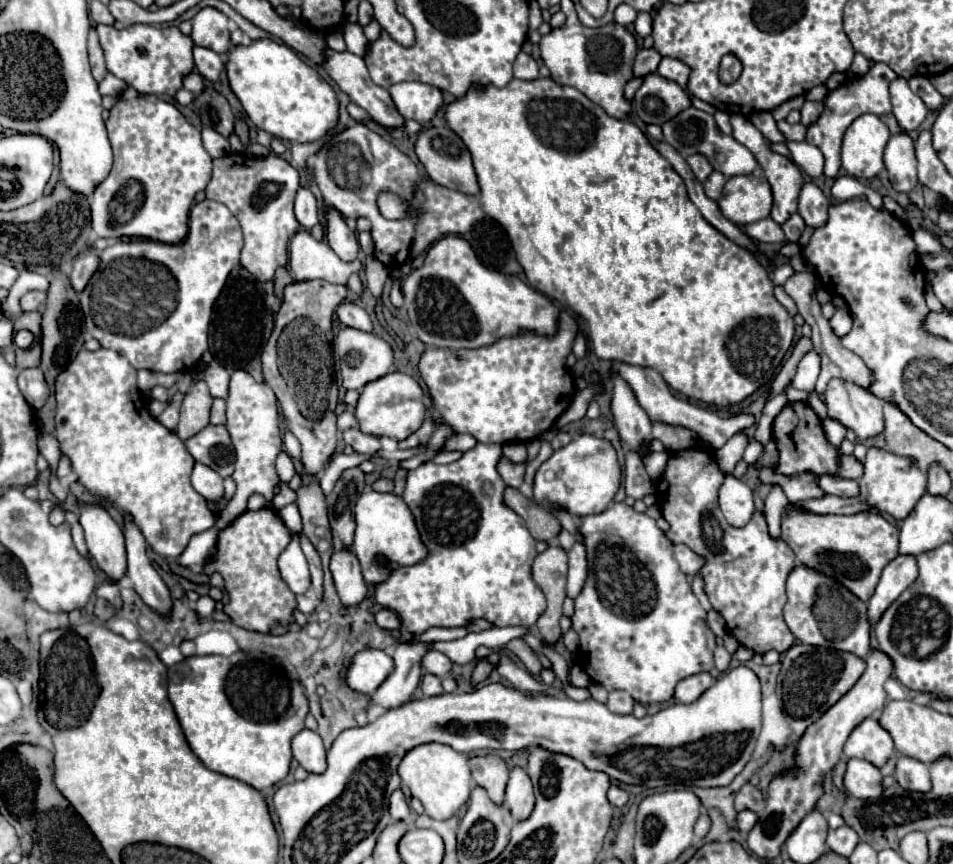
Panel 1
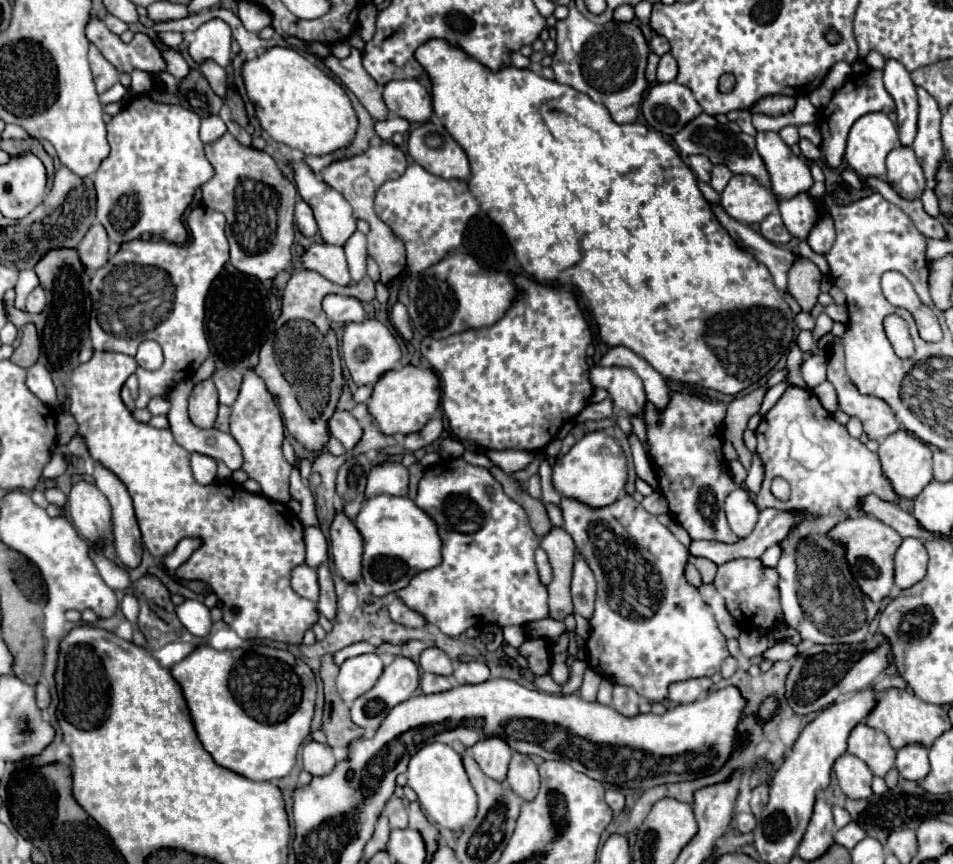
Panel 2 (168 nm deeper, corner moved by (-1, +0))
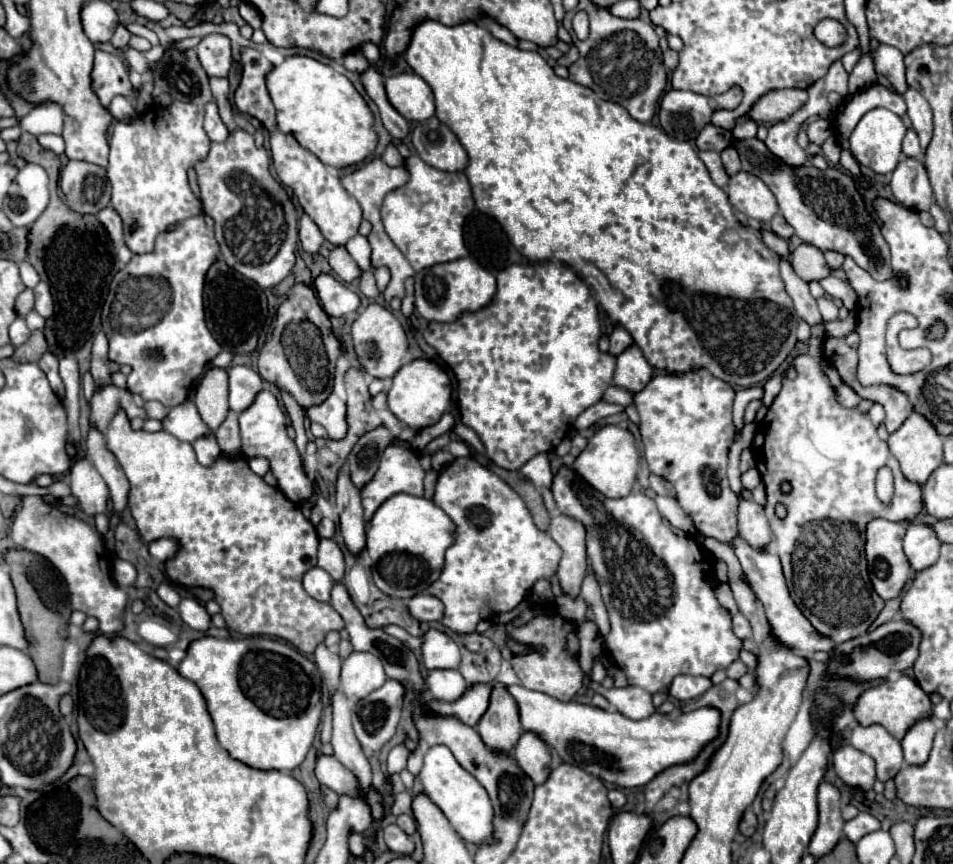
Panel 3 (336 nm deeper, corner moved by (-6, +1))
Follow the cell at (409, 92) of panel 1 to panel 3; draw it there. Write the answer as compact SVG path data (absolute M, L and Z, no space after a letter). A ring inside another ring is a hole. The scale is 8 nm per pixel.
M398 73L384 81L388 101L408 121L426 121L434 115L434 95L416 73Z

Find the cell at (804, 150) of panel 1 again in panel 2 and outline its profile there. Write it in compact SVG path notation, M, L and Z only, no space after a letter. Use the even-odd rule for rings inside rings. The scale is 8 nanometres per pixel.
M801 140L799 142L799 148L801 148L801 154L803 154L803 158L807 158L809 162L819 162L821 160L821 150L813 144L813 142L809 142L809 140Z

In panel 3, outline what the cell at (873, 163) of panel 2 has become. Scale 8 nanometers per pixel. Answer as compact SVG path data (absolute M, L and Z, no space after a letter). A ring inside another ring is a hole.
M878 107L878 109L868 111L862 117L862 121L858 121L858 125L852 131L848 143L850 143L852 155L856 157L856 161L860 165L866 165L866 167L874 169L876 173L890 173L890 171L896 169L898 161L902 159L902 139L904 139L904 135L906 135L904 121L896 113L892 113L884 107Z

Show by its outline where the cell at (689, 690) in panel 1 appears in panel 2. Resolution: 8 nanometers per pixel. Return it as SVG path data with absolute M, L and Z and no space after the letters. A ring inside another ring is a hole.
M693 678L693 680L683 680L683 682L675 682L673 686L669 686L669 700L675 704L689 704L695 702L705 690L711 688L711 678Z

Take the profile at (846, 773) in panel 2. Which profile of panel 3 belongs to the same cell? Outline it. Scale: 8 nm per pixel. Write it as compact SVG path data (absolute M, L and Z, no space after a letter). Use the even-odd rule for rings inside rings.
M842 745L832 753L832 765L836 775L850 787L870 791L876 781L874 759L852 745Z

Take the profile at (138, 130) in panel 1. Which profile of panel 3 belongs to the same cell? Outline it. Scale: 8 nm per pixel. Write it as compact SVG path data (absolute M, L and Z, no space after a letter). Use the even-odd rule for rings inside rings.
M174 101L170 107L152 109L130 123L118 121L114 125L106 171L112 183L112 207L122 217L124 241L132 253L154 251L156 235L168 225L202 213L202 203L192 193L186 175L210 149L202 121L204 107Z

